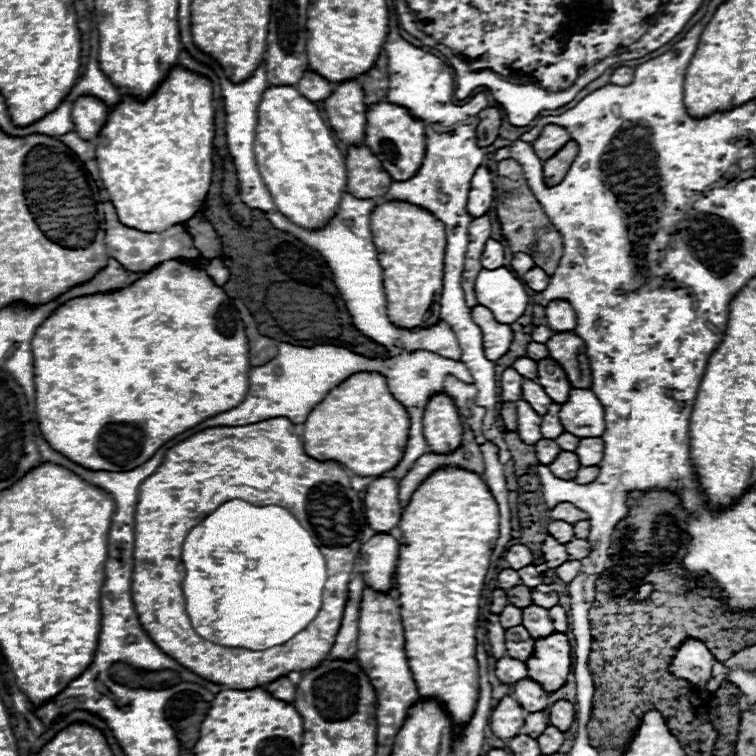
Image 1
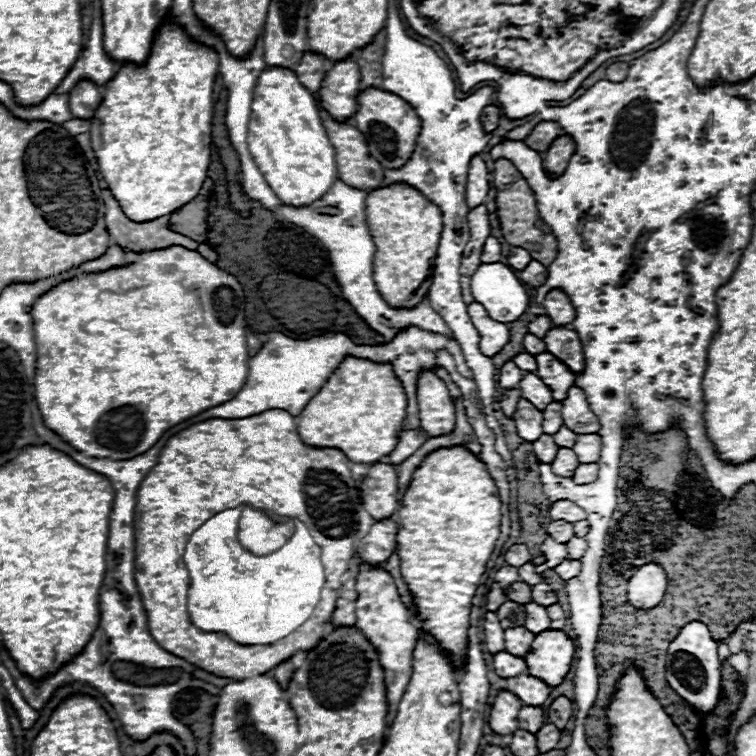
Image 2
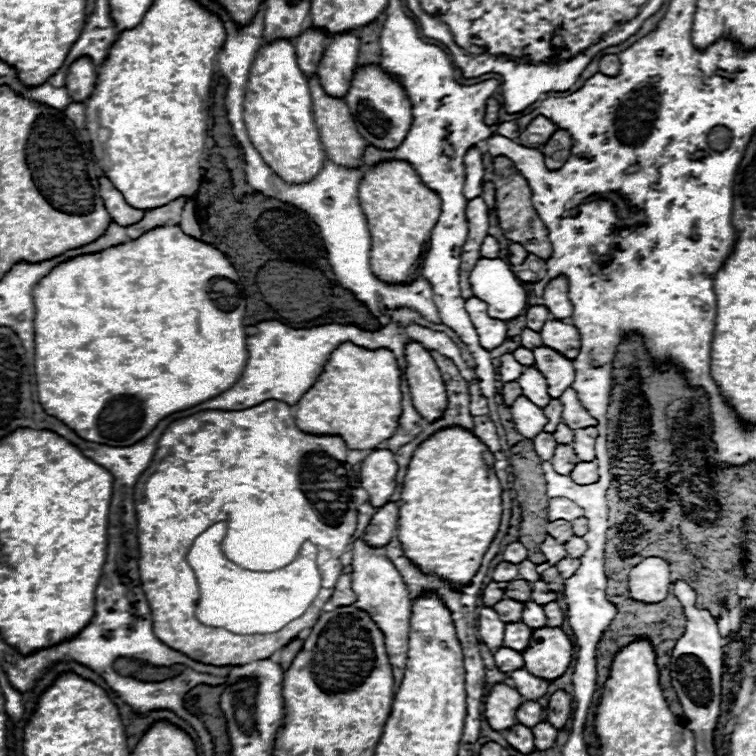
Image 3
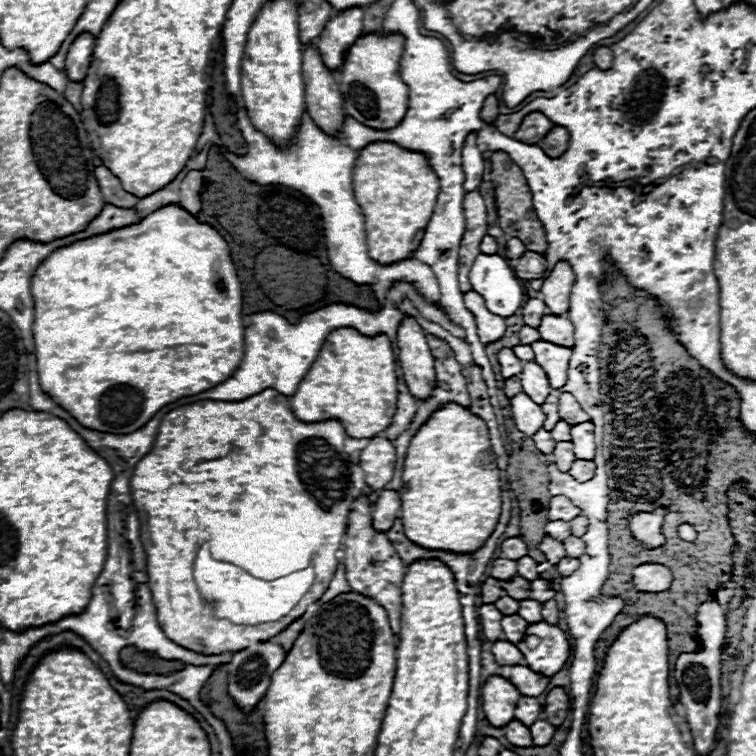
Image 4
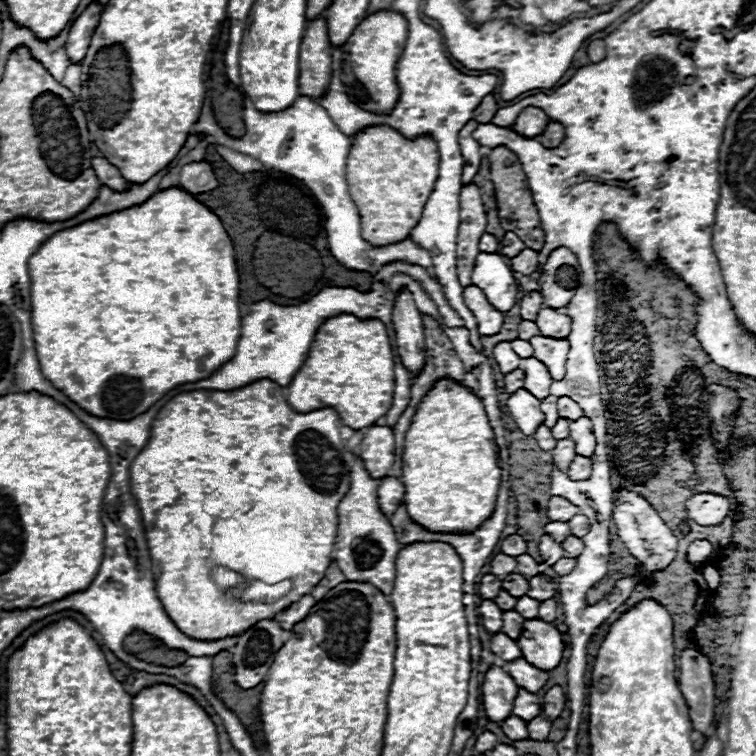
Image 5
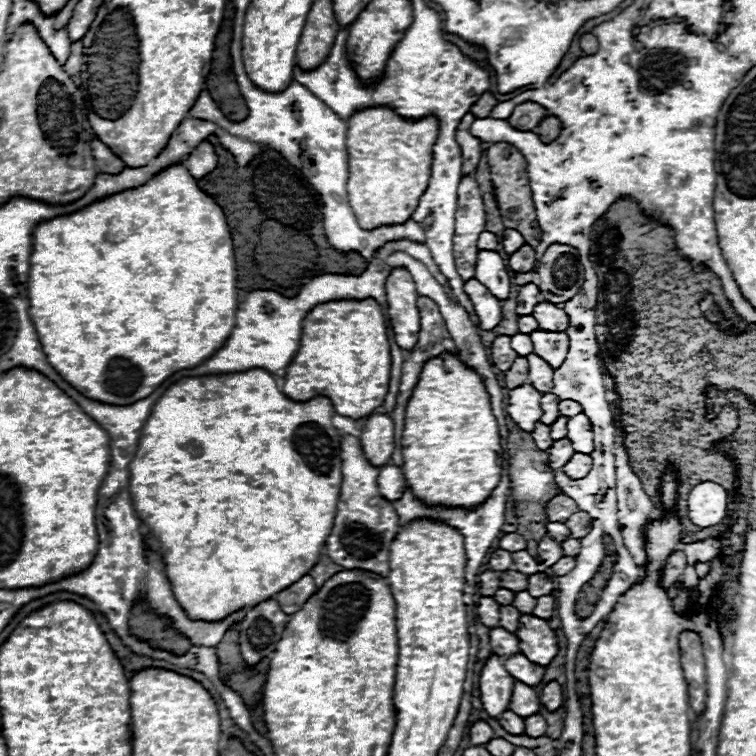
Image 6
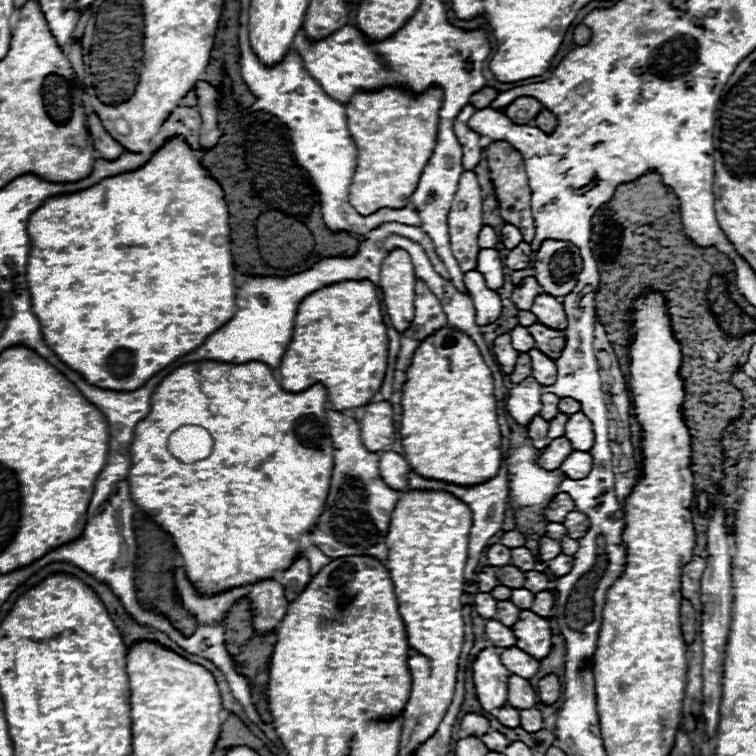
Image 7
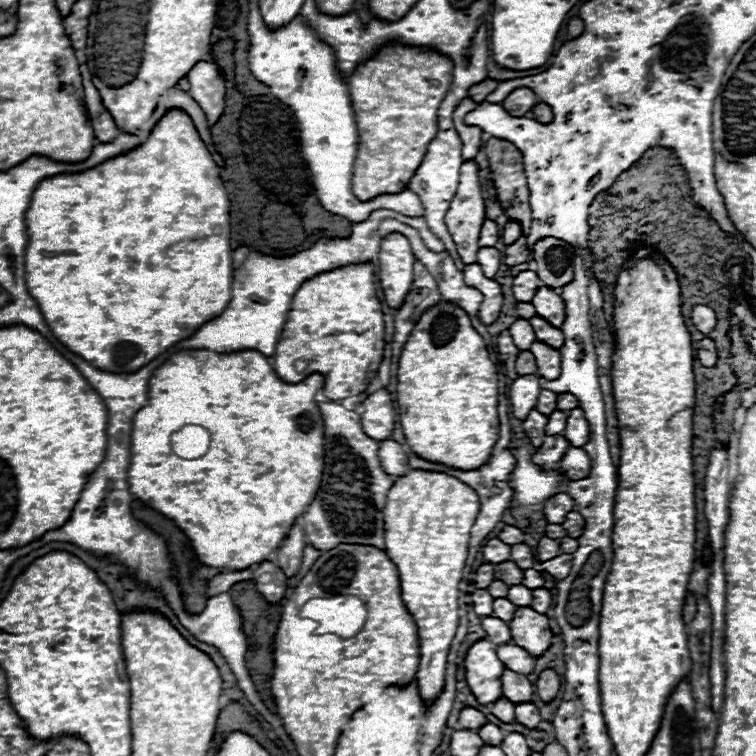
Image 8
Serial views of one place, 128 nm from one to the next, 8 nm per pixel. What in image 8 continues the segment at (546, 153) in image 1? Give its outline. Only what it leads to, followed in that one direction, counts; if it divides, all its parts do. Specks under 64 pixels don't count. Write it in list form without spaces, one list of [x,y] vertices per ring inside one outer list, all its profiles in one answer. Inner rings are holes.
[[[518,88],[518,90],[514,90],[514,92],[502,102],[504,110],[506,110],[508,114],[516,116],[516,118],[526,116],[536,104],[538,104],[538,96],[536,96],[532,90],[528,90],[528,88]]]

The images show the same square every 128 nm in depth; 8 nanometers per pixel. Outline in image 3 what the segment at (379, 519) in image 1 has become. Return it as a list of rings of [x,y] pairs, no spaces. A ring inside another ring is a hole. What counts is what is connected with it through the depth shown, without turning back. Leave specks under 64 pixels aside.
[[[372,450],[362,462],[360,484],[370,494],[370,504],[378,510],[392,500],[396,488],[398,466],[394,454],[388,450]]]

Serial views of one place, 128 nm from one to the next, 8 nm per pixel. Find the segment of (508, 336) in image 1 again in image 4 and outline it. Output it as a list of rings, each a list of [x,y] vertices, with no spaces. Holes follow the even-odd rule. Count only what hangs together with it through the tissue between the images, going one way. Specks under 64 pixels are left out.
[[[474,290],[464,294],[464,302],[468,306],[468,310],[472,310],[476,326],[478,326],[478,336],[482,344],[490,344],[496,342],[504,336],[506,332],[506,324],[504,318],[496,318],[496,314],[490,314],[490,310],[484,304],[484,298],[480,298],[480,294],[476,294]]]

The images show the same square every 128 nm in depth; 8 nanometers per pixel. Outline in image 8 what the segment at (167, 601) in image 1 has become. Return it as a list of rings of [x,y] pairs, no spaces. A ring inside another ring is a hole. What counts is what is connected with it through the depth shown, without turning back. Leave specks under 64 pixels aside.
[[[182,350],[182,352],[174,354],[158,370],[154,370],[152,382],[148,386],[150,388],[148,406],[144,410],[140,410],[140,414],[136,414],[134,422],[132,422],[132,442],[130,442],[132,460],[130,460],[130,468],[128,468],[130,492],[138,500],[142,500],[150,508],[154,508],[156,512],[160,512],[162,516],[172,520],[186,534],[186,538],[190,540],[190,546],[202,566],[208,566],[214,570],[222,570],[222,568],[246,570],[254,564],[256,566],[262,564],[264,560],[268,560],[268,556],[272,552],[276,552],[282,546],[292,524],[308,510],[308,506],[312,504],[312,500],[316,498],[316,492],[320,488],[322,472],[324,472],[324,428],[322,428],[322,416],[320,416],[314,396],[318,390],[322,390],[322,386],[324,386],[324,378],[320,374],[308,376],[300,384],[282,382],[276,376],[276,372],[270,368],[270,364],[266,362],[266,356],[260,352],[254,352],[254,350],[236,352],[236,354],[218,354],[218,352],[210,352],[210,350]],[[186,424],[200,424],[200,426],[208,428],[208,432],[210,432],[210,438],[212,438],[210,450],[206,456],[202,456],[198,460],[184,460],[172,452],[170,434]]]

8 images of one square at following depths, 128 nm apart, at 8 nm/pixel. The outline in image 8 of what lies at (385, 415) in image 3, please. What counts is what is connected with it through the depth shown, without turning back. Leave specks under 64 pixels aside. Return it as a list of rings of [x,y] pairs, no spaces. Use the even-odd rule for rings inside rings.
[[[372,264],[346,266],[318,274],[300,288],[288,312],[286,326],[274,354],[274,370],[280,380],[298,384],[310,374],[324,376],[324,396],[344,400],[362,394],[374,380],[384,358],[382,304],[376,296]],[[296,360],[306,360],[306,370],[296,372]]]

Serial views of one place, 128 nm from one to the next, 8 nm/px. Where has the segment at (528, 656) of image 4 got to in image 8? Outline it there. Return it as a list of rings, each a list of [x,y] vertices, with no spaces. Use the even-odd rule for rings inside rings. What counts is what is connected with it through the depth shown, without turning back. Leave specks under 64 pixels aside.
[[[520,606],[516,610],[516,618],[512,618],[508,626],[512,632],[512,642],[516,646],[524,646],[524,650],[528,650],[534,658],[542,656],[548,650],[552,632],[548,630],[548,618],[544,614]]]

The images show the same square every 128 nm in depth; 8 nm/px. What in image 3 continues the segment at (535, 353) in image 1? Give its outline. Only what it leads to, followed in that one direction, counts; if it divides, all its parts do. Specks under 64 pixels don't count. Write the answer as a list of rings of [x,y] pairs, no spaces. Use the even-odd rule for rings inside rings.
[[[524,328],[524,332],[522,332],[522,346],[534,350],[534,348],[544,346],[544,344],[542,344],[542,338],[540,338],[538,332],[534,332],[534,330],[530,330],[530,328]]]

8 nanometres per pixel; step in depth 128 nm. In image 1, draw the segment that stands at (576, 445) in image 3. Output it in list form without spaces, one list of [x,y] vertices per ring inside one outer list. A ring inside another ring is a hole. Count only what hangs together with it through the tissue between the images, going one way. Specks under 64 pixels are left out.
[[[580,438],[580,444],[574,452],[582,466],[598,466],[604,454],[604,442],[602,438]]]

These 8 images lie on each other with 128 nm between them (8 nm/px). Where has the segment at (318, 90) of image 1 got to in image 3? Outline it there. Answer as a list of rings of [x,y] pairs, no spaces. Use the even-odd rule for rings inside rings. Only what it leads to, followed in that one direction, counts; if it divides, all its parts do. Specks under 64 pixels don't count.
[[[308,30],[300,38],[296,38],[296,60],[300,70],[306,74],[306,78],[316,76],[320,58],[328,46],[328,36],[320,34],[320,30]]]

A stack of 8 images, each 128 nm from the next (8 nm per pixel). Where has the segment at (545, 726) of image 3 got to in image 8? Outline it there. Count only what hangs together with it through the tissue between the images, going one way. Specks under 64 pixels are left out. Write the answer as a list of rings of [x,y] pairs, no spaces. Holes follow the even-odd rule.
[[[524,702],[524,704],[516,704],[516,722],[524,724],[528,728],[536,728],[540,724],[540,712],[534,704]]]

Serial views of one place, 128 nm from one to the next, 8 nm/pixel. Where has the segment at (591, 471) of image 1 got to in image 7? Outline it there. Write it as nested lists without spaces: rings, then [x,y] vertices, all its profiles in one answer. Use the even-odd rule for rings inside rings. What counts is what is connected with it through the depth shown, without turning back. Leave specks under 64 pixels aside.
[[[574,450],[560,466],[560,470],[576,480],[576,478],[584,478],[584,474],[588,474],[588,470],[592,470],[592,456],[588,452],[580,452],[580,450]]]

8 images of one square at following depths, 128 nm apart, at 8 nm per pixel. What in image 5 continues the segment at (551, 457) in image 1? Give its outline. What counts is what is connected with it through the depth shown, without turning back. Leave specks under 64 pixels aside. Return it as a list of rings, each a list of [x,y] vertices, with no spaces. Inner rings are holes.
[[[538,426],[538,430],[532,434],[532,438],[538,442],[538,446],[542,448],[542,450],[554,450],[554,446],[556,446],[556,440],[552,438],[552,434],[550,434],[550,428],[546,428],[546,426]]]

